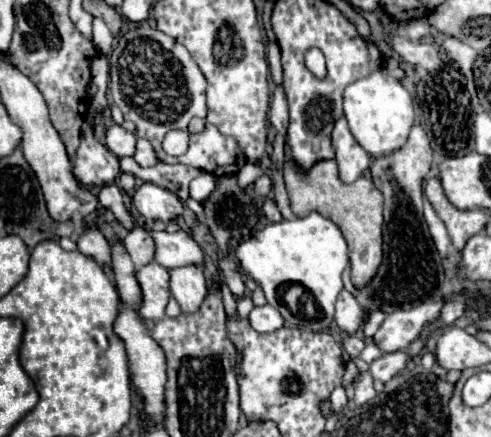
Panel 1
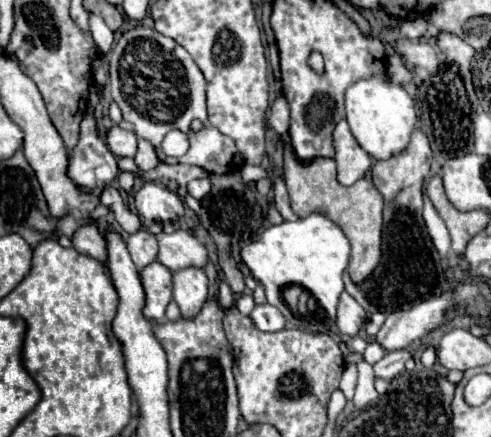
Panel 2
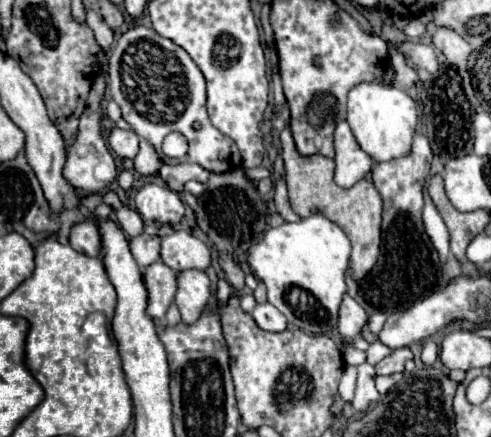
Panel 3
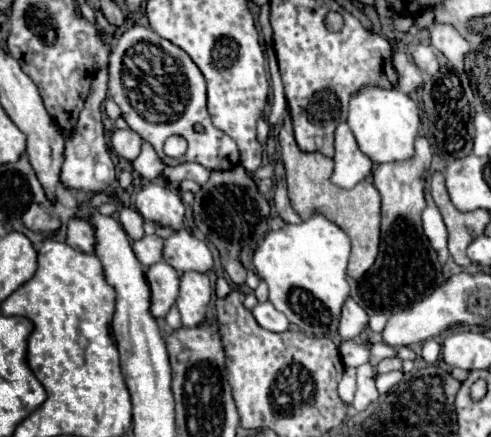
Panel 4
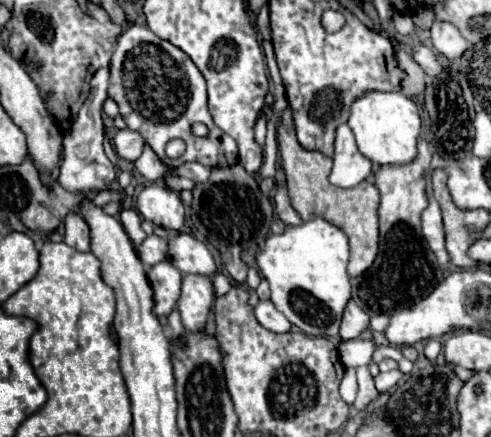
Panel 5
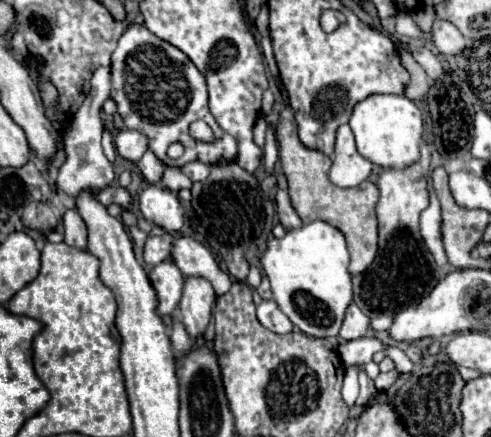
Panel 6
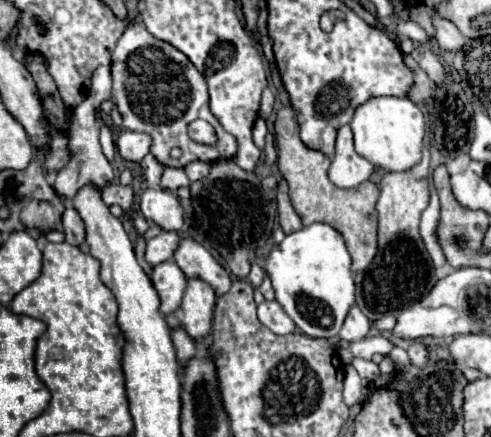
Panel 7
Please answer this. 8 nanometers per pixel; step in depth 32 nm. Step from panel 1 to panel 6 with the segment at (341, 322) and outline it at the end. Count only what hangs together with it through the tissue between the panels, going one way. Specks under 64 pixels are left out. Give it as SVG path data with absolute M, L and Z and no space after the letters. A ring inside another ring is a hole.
M352 302L346 310L346 316L344 316L344 322L342 322L342 328L340 328L340 338L342 340L362 338L366 334L368 326L370 326L368 316Z

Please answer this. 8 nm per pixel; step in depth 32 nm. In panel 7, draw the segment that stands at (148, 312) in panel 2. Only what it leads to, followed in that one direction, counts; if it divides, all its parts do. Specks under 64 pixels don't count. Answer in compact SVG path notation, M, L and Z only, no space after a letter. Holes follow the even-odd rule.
M166 260L152 268L150 280L160 296L160 312L172 314L180 306L180 300L184 296L184 284L186 284L184 272L178 268L174 260Z

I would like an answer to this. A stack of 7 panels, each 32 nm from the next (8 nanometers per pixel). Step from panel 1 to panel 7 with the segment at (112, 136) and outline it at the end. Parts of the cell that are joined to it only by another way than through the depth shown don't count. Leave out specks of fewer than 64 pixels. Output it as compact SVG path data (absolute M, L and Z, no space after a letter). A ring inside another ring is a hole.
M124 130L116 138L116 148L122 158L130 162L140 162L148 152L150 152L150 136L144 132L134 132L134 130Z

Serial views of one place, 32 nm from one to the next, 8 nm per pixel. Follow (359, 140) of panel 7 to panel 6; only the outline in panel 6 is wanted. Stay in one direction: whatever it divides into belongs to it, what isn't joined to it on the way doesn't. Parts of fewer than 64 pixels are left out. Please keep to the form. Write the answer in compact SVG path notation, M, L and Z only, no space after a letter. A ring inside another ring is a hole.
M370 94L354 106L348 124L356 136L358 152L376 166L406 168L420 158L422 112L404 94Z

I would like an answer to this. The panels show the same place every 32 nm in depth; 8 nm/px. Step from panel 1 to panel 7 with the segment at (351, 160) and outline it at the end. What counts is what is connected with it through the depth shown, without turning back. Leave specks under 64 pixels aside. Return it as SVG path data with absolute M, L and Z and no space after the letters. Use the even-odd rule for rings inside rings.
M342 126L338 130L336 156L328 170L328 178L340 188L356 188L358 184L366 182L372 172L374 166L354 150L350 126Z

